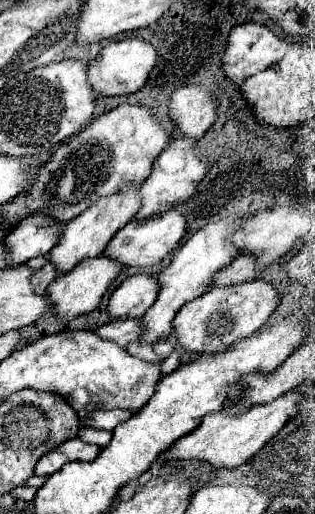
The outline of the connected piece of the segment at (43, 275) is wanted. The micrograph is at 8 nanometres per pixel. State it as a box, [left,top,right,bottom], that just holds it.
[32,261,58,293]

